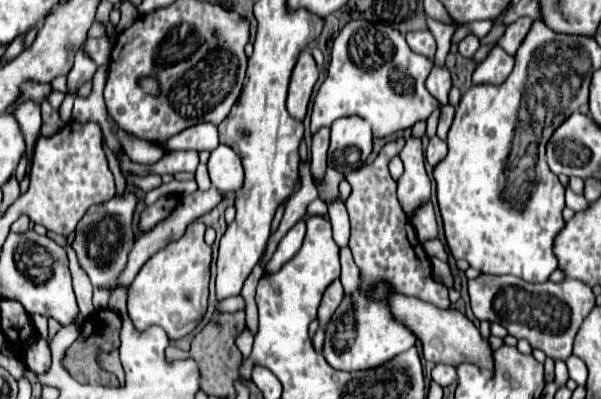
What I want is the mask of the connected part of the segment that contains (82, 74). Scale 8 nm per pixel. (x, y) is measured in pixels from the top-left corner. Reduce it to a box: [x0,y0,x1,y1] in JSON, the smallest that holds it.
[68,49,98,93]

